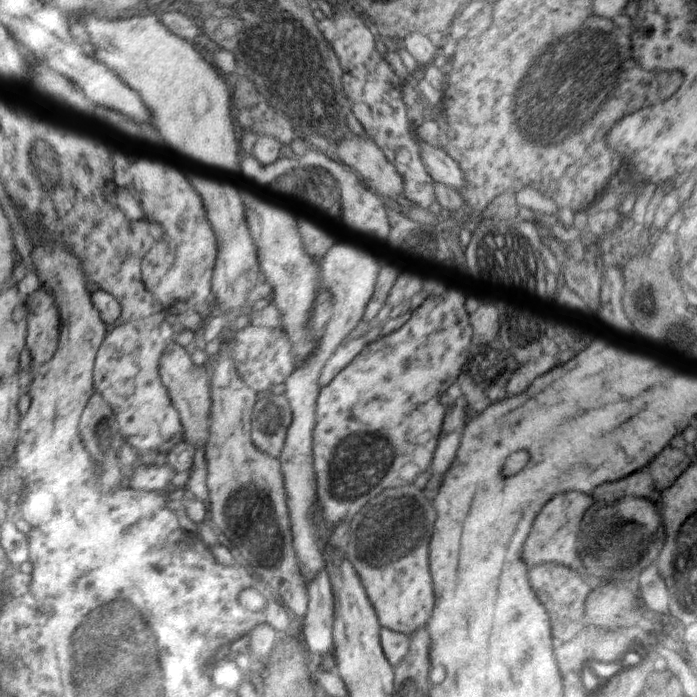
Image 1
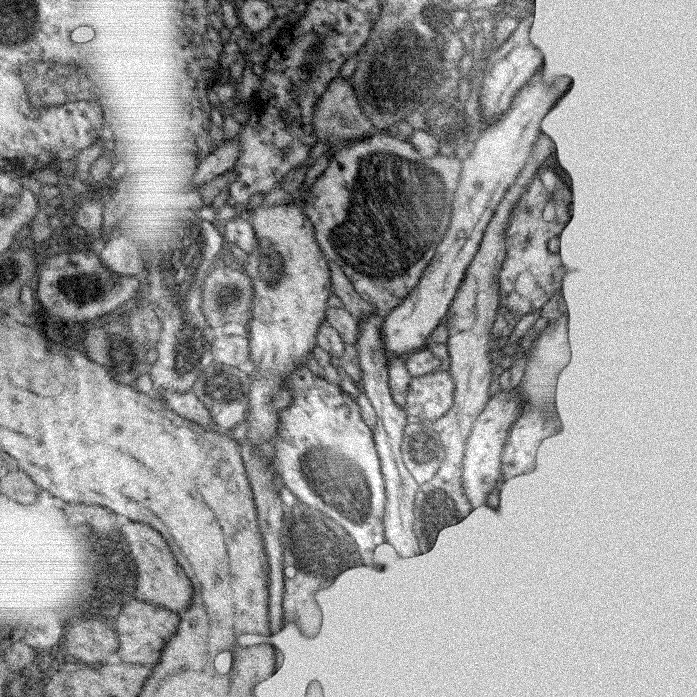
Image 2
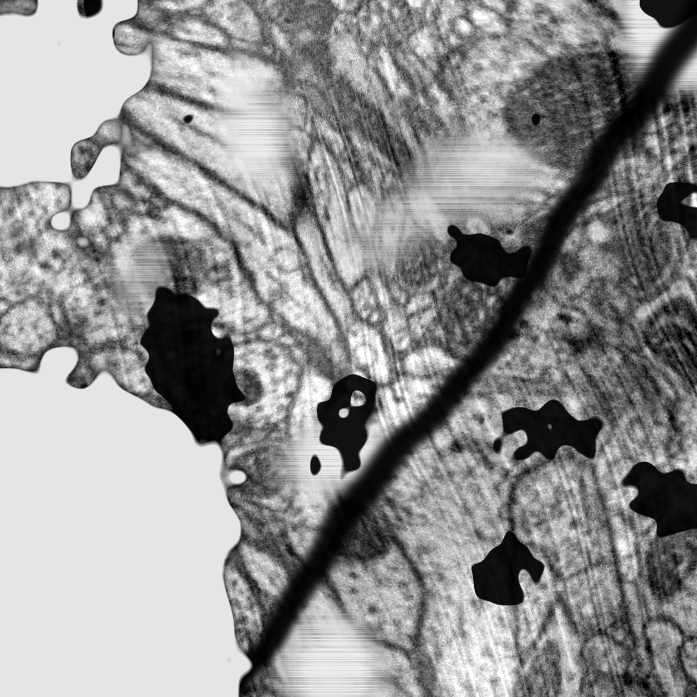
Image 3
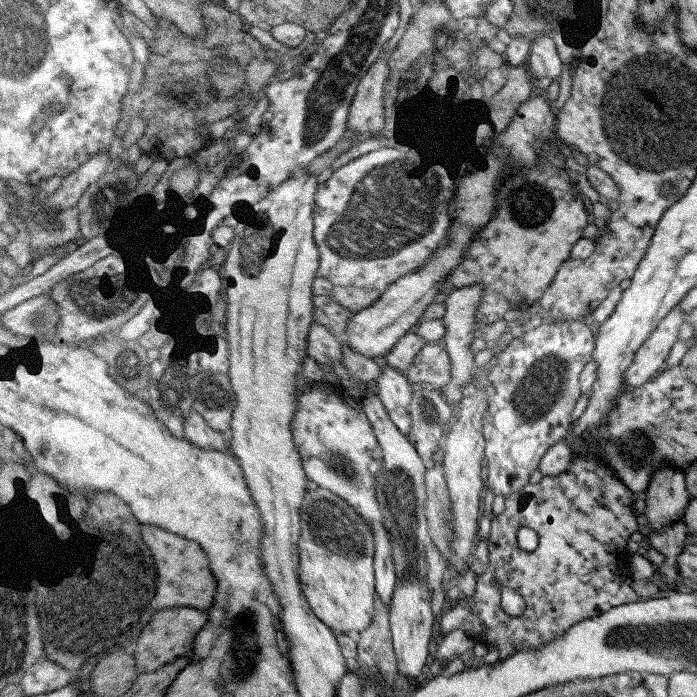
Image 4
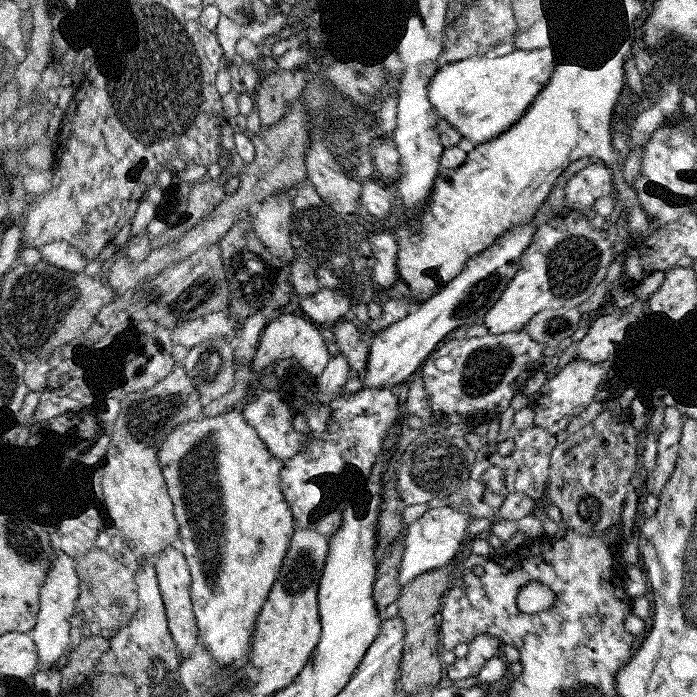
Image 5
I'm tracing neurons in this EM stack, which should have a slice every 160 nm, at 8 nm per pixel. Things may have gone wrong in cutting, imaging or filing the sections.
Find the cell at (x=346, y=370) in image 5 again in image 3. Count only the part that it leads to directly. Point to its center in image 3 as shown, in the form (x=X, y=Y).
(x=364, y=346)

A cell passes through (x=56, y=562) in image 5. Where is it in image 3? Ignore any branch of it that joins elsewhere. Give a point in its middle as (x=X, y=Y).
(x=662, y=639)

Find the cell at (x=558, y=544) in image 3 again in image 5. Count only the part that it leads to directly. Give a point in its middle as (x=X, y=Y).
(x=142, y=517)

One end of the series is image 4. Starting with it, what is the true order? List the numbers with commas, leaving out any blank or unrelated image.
4, 2, 1, 3, 5

